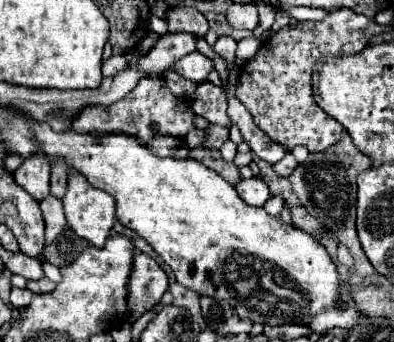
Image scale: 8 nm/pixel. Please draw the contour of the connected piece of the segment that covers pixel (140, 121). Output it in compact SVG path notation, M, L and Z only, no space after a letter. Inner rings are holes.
M145 77L137 83L133 91L129 91L121 101L103 107L103 105L87 105L87 109L81 109L77 119L73 121L73 131L77 133L125 133L135 137L141 143L147 143L155 133L161 135L173 135L173 137L185 137L187 131L191 131L193 125L193 111L185 99L175 97L167 83L157 77Z

